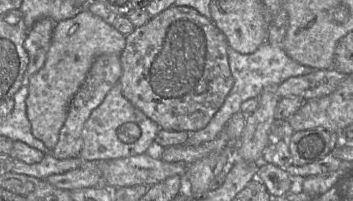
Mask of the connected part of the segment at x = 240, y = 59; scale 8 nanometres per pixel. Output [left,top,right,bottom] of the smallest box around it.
[187,41,314,146]

